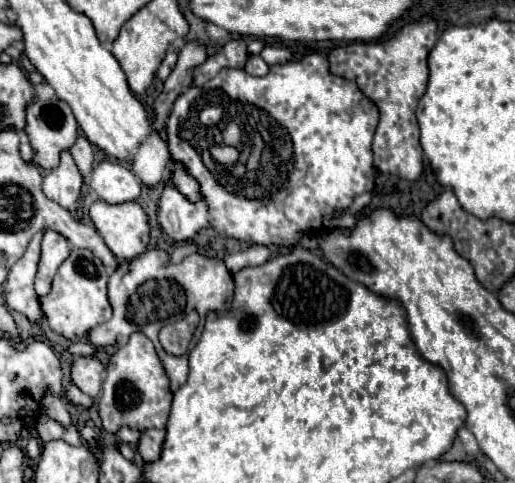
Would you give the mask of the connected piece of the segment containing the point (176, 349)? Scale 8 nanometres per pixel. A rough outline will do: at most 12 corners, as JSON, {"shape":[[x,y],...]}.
{"shape":[[198,312],[160,330],[160,344],[184,356],[198,326]]}

